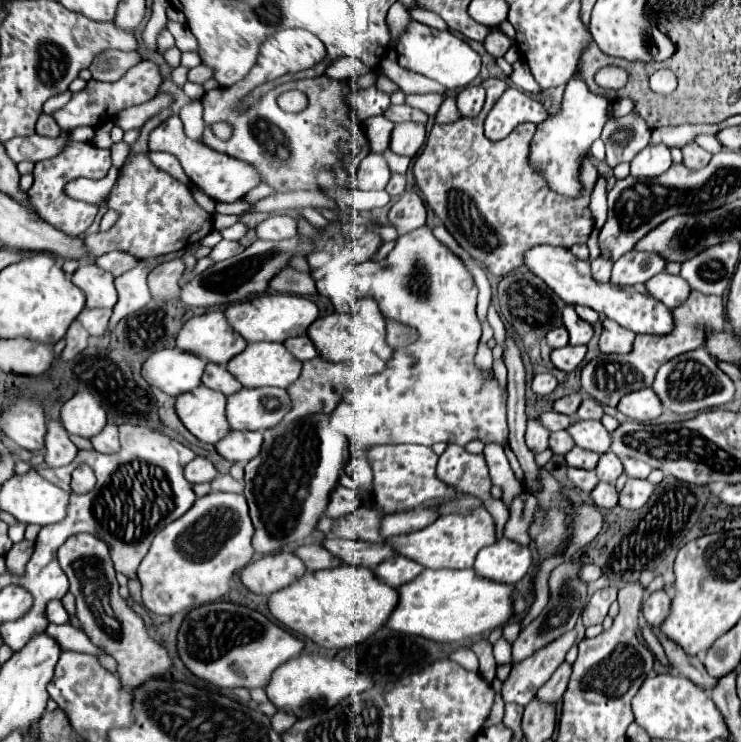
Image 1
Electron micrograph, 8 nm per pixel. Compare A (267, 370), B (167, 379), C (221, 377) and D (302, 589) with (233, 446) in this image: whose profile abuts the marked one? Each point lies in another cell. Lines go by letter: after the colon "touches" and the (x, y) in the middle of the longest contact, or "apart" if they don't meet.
A: apart
B: apart
C: apart
D: apart

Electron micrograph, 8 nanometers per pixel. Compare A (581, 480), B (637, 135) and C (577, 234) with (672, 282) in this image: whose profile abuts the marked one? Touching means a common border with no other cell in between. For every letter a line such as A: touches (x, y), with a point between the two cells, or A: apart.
A: apart
B: apart
C: apart

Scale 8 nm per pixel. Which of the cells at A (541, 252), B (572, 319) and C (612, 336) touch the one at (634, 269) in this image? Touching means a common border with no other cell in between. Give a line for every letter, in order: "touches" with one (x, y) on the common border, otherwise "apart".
A: touches (626, 285)
B: apart
C: apart

